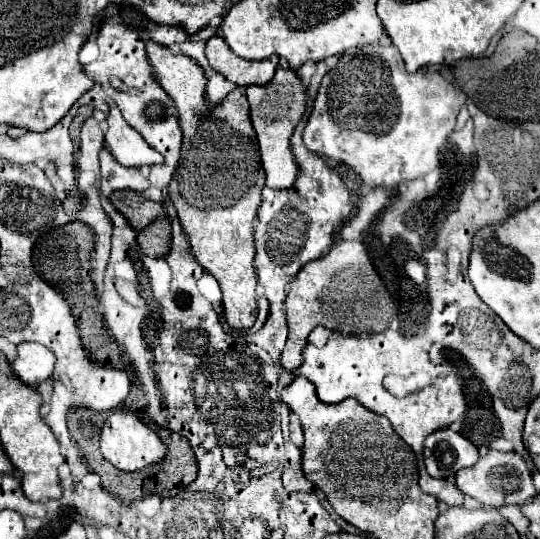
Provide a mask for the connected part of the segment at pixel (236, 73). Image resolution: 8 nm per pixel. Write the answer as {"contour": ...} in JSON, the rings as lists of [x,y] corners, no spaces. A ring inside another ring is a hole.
{"contour":[[[213,36],[207,42],[205,54],[211,68],[237,86],[267,84],[275,76],[275,68],[279,62],[277,56],[269,56],[265,60],[239,58],[221,36]]]}

